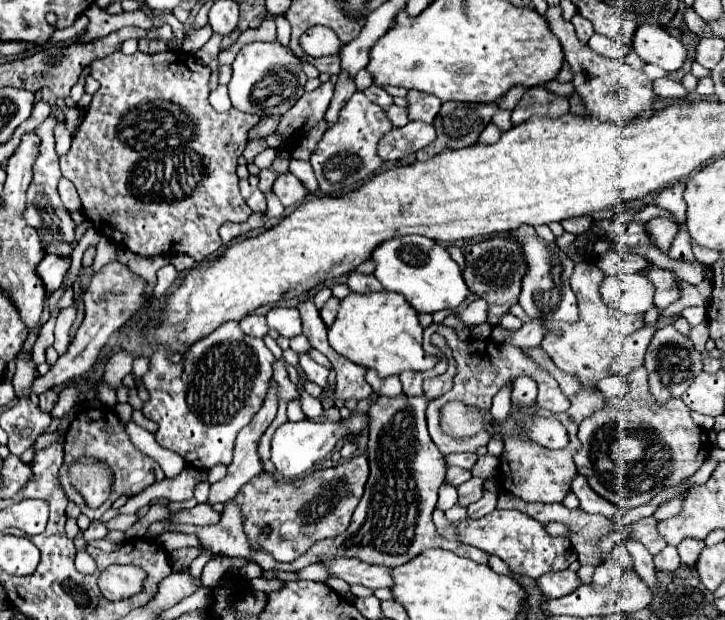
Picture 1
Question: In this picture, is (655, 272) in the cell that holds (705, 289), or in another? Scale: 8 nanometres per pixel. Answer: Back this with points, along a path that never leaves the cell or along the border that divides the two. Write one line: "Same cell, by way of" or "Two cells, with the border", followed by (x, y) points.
Two cells, with the border (662, 310), (665, 310), (668, 306), (670, 306), (670, 304), (673, 304), (674, 302), (680, 300), (681, 290), (678, 281)

